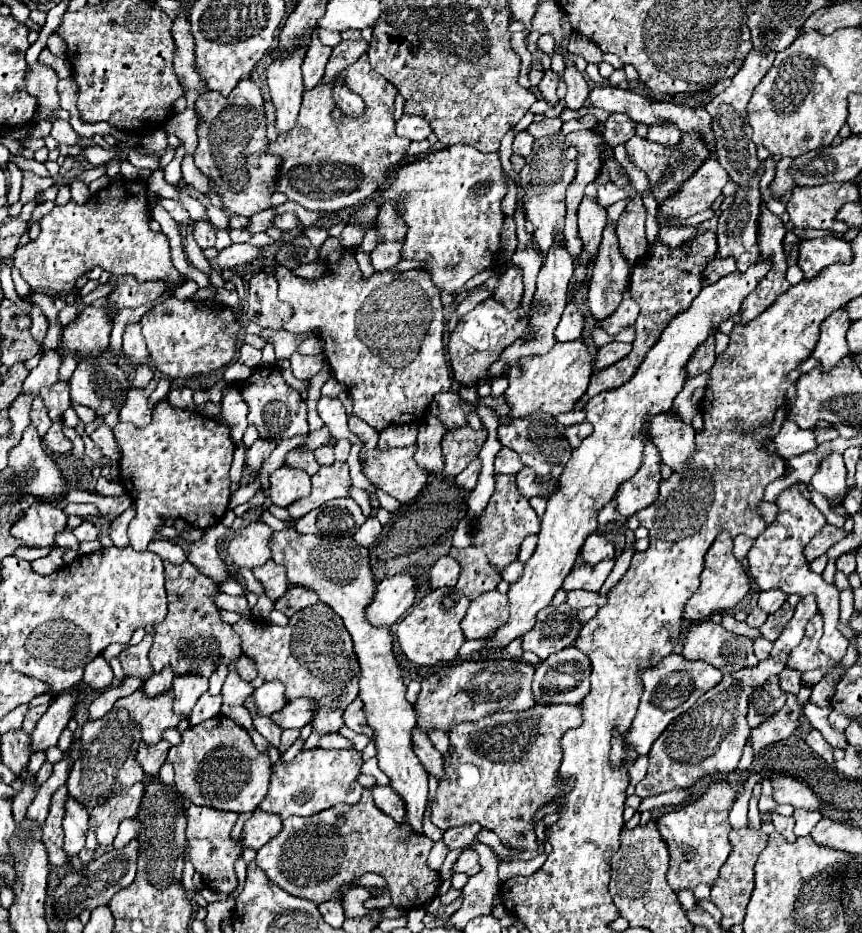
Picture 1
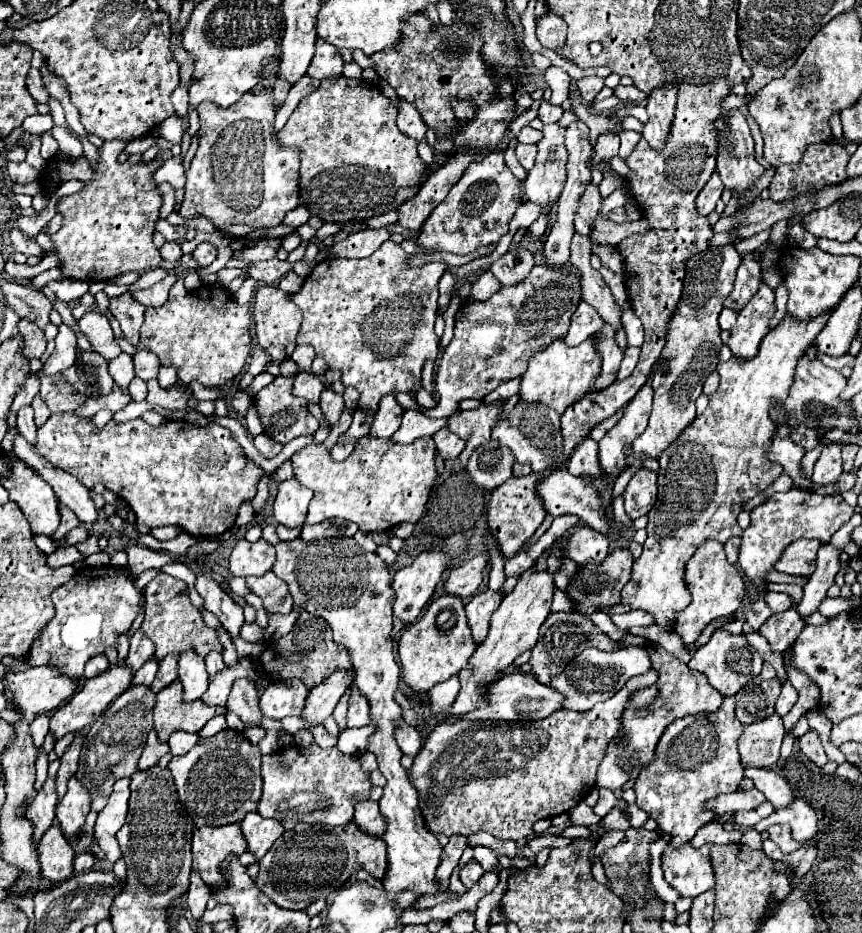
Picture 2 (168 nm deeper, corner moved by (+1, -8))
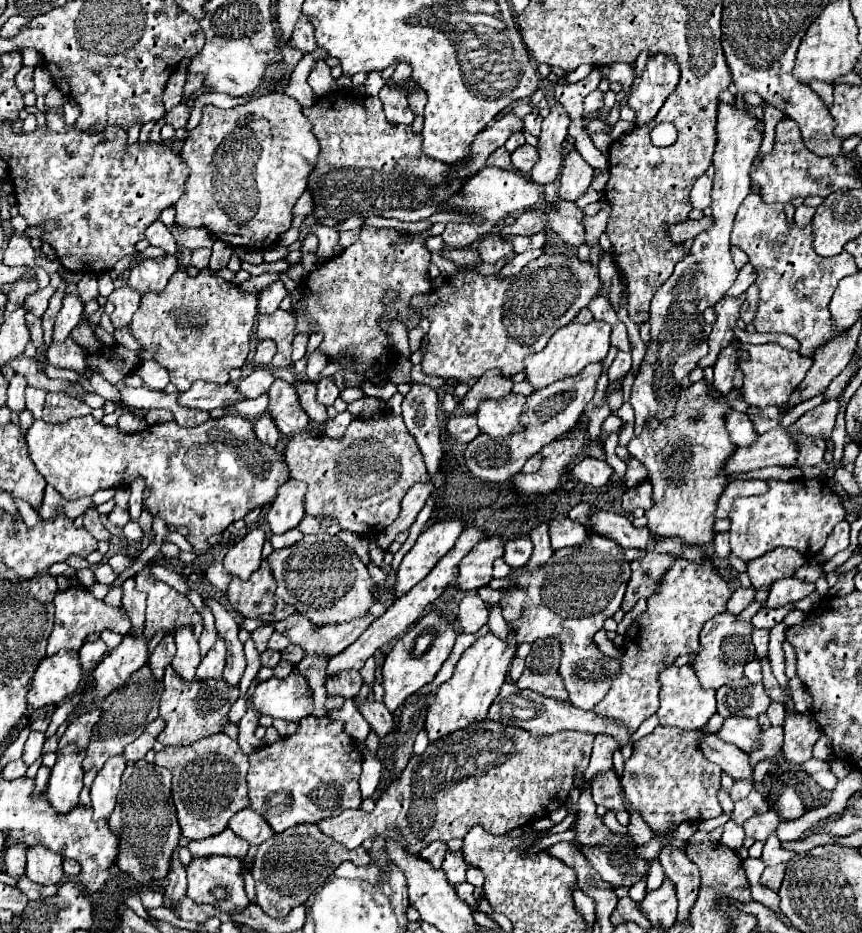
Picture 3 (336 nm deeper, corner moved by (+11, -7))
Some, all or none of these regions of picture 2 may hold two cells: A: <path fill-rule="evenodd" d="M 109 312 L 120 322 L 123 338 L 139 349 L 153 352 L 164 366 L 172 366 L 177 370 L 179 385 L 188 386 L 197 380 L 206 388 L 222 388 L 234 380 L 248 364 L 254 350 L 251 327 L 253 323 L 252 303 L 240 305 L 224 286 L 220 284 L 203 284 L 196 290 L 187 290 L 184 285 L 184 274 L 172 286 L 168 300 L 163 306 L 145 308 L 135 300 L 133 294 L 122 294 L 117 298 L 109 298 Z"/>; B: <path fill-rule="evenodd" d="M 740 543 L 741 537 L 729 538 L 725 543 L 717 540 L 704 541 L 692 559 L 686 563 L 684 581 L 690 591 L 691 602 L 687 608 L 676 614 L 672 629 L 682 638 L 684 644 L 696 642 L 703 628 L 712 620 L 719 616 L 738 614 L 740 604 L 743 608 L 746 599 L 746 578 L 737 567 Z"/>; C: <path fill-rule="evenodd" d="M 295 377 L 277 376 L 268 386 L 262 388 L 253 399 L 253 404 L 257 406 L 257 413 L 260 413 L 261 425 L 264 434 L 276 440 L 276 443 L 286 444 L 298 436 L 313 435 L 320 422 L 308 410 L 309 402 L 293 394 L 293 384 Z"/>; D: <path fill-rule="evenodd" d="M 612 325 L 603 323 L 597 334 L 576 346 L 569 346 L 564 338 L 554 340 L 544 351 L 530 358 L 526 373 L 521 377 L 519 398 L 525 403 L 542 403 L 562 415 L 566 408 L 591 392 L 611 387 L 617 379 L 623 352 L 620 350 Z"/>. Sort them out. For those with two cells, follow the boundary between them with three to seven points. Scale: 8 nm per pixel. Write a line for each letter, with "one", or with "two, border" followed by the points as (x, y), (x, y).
A: two, border (146, 308), (139, 329), (138, 347)
B: two, border (723, 543), (726, 558), (736, 565)
C: one
D: two, border (596, 334), (596, 349), (600, 354), (600, 365), (599, 371), (591, 384), (591, 390)

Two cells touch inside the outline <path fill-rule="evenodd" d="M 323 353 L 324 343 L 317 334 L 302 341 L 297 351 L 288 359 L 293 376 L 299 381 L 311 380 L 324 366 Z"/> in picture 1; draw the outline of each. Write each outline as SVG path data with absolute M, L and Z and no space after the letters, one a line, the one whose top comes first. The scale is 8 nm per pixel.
M316 334L302 341L296 352L305 355L322 355L324 353L324 343L322 343L322 339Z
M294 352L289 357L291 371L295 378L299 381L311 380L324 366L325 357L324 355L305 355L299 352Z

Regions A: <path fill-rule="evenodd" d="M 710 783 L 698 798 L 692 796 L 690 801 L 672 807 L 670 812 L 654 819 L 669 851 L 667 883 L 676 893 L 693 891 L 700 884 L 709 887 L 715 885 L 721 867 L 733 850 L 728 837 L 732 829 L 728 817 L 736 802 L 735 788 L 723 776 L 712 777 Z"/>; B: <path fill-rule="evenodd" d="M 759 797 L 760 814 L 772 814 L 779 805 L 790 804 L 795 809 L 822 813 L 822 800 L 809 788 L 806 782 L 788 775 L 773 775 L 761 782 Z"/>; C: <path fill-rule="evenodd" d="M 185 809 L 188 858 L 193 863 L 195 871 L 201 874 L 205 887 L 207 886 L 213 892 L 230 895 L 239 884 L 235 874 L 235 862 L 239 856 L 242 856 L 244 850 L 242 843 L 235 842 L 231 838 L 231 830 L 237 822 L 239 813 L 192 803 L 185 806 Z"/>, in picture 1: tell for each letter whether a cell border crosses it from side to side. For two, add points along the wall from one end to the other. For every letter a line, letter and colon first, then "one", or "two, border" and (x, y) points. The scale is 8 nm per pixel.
A: one
B: two, border (770, 778), (772, 796), (780, 804)
C: one

